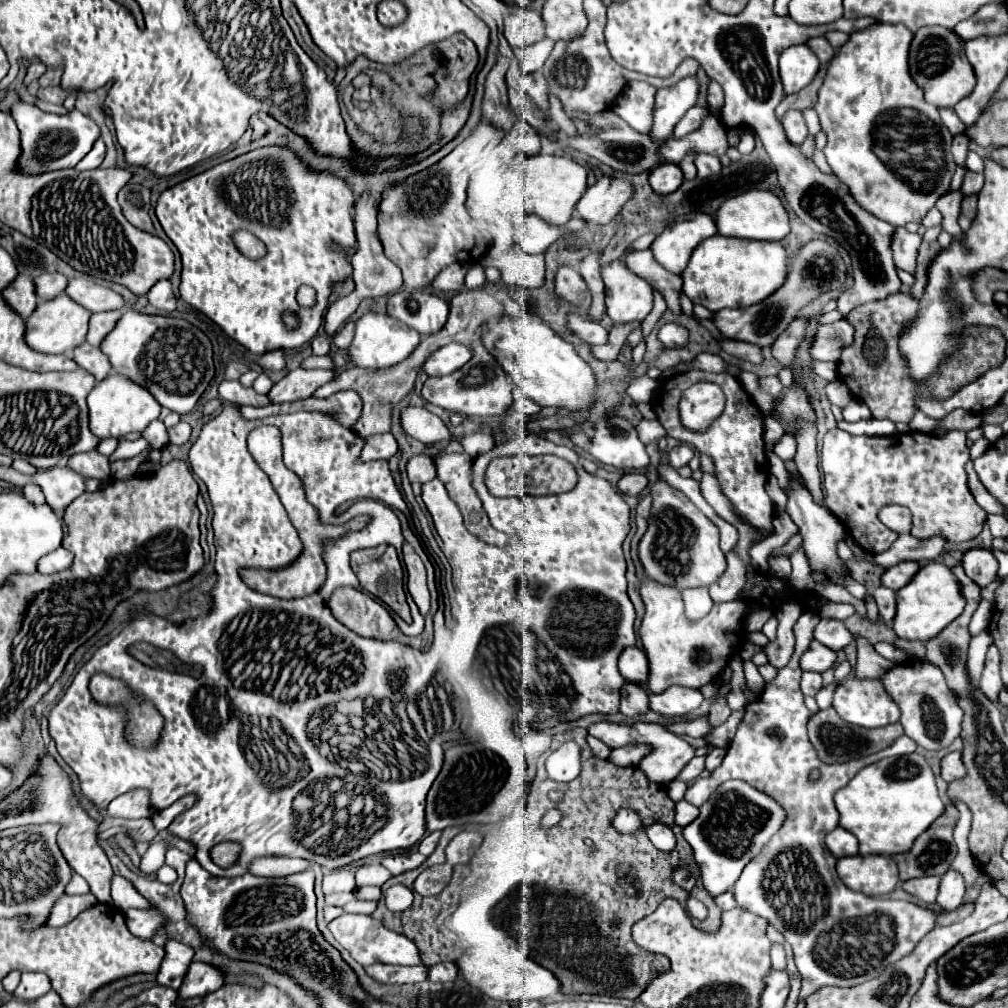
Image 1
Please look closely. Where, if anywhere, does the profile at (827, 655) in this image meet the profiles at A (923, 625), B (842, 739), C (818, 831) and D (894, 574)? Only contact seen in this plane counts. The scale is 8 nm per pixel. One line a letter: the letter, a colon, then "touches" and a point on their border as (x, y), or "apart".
A: apart
B: apart
C: touches (801, 655)
D: apart

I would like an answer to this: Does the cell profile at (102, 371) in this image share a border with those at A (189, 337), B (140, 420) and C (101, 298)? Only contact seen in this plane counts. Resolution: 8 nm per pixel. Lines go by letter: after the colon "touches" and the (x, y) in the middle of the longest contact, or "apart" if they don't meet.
A: touches (107, 358)
B: touches (105, 377)
C: apart

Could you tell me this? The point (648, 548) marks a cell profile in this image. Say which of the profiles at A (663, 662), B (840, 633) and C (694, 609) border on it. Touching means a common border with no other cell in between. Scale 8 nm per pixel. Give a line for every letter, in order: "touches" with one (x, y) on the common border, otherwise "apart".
A: touches (663, 583)
B: apart
C: touches (695, 586)

